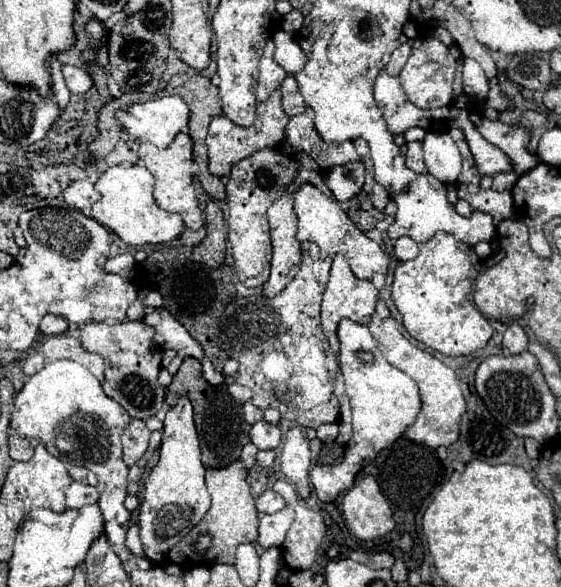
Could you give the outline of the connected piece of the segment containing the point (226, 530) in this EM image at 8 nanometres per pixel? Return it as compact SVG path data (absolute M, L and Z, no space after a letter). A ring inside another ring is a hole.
M237 461L221 469L207 469L207 489L211 493L211 509L205 513L203 521L195 525L193 530L187 534L168 553L173 563L183 568L207 565L207 563L233 563L235 561L235 549L241 543L253 543L257 539L257 527L259 527L259 513L255 509L255 499L251 495L251 487L247 483L247 469ZM199 533L211 533L213 543L207 553L195 553L193 543L197 540Z

